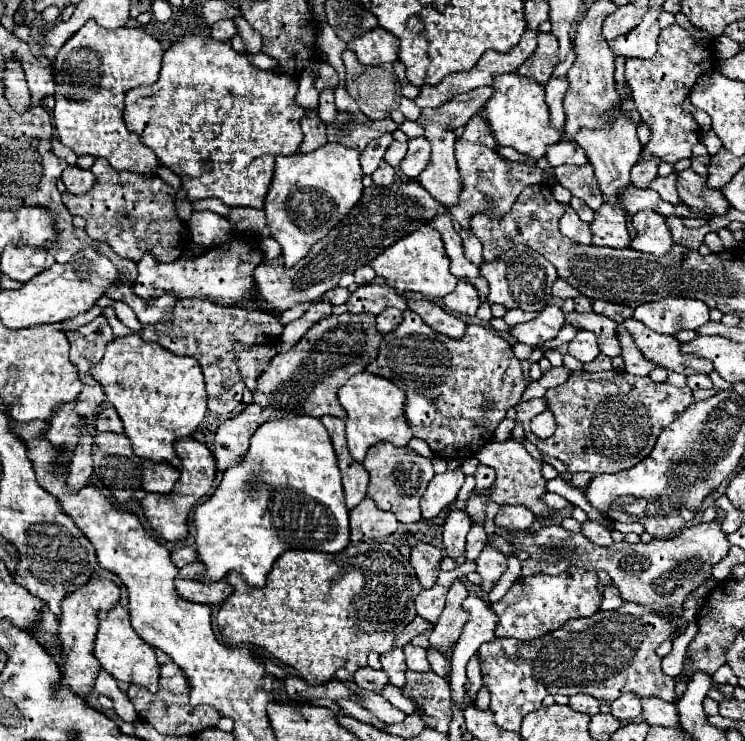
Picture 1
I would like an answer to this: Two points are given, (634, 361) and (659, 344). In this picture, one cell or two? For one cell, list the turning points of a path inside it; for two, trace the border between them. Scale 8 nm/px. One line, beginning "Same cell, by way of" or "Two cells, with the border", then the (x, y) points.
Two cells, with the border (622, 325), (633, 336), (635, 345), (638, 347), (638, 350), (641, 350), (641, 353), (647, 359), (649, 359), (650, 362), (656, 363), (658, 366)

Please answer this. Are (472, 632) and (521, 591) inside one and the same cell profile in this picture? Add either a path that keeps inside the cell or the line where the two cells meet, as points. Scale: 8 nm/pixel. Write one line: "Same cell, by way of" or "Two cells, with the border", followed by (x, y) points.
Two cells, with the border (490, 603), (491, 609), (493, 610), (493, 613), (495, 613), (496, 615), (495, 637)

